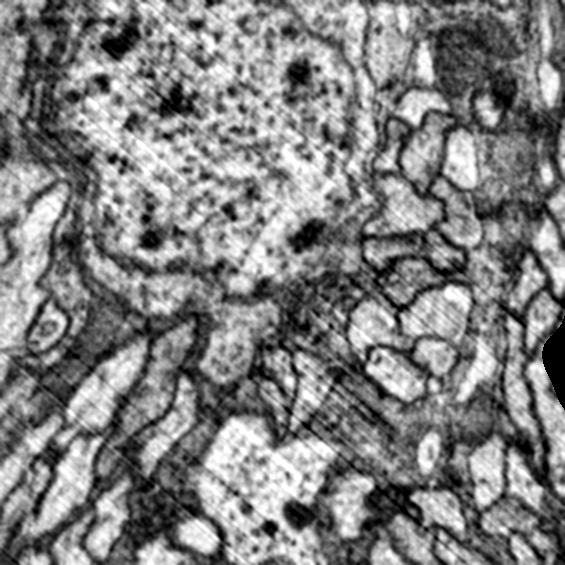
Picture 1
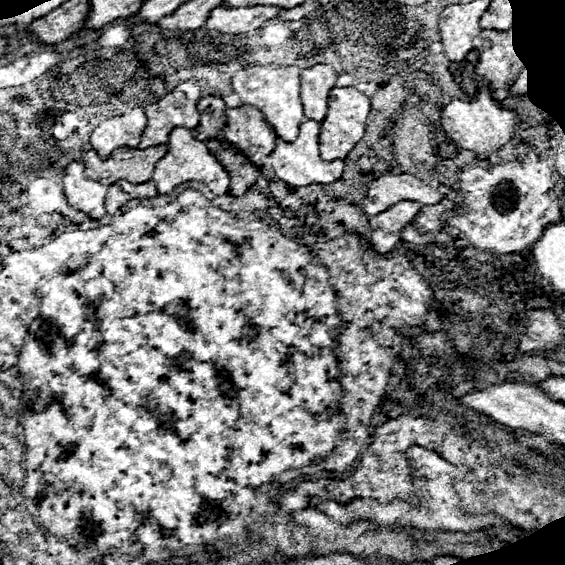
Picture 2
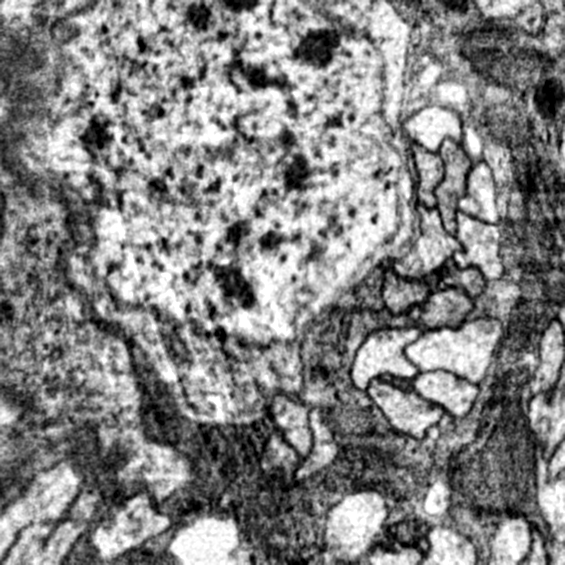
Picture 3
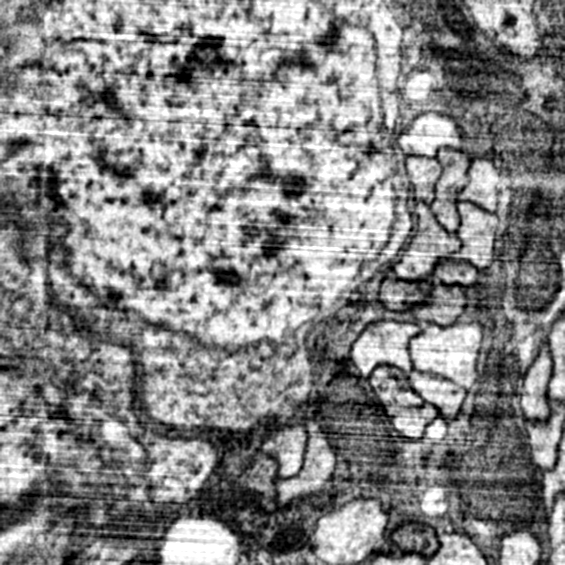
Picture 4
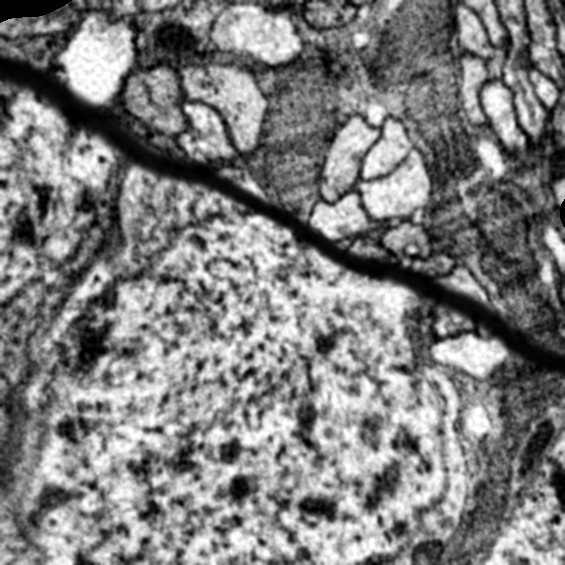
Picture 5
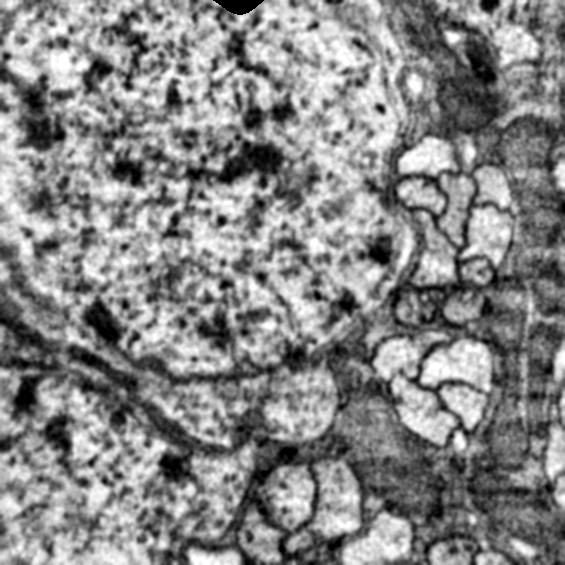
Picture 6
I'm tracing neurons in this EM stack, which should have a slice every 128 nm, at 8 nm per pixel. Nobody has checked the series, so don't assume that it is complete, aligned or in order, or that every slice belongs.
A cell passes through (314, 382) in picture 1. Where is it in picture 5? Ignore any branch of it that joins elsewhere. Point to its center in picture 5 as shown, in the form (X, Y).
(233, 90)

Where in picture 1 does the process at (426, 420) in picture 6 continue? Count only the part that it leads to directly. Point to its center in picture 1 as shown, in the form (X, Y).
(393, 371)

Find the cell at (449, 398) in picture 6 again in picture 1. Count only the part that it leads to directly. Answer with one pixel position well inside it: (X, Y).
(439, 357)

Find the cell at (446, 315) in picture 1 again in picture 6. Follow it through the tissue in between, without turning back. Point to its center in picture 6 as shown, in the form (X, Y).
(471, 362)

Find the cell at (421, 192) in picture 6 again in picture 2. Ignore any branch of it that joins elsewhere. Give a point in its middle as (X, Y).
(119, 192)

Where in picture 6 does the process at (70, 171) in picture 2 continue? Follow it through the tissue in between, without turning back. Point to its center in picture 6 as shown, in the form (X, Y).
(433, 155)

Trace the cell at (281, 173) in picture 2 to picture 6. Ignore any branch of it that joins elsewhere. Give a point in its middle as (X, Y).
(399, 354)

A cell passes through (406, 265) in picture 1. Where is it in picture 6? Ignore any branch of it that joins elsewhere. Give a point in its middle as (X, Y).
(456, 312)

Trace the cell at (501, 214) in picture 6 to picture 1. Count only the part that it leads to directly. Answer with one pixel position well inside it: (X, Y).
(463, 227)

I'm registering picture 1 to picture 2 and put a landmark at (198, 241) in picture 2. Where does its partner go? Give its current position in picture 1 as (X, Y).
(328, 198)

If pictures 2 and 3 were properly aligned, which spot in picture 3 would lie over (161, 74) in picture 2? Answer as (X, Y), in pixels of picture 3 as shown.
(522, 257)

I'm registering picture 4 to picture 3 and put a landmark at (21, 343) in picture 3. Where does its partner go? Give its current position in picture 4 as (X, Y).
(22, 333)

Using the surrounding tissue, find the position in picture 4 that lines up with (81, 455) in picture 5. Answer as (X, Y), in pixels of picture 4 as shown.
(37, 180)

